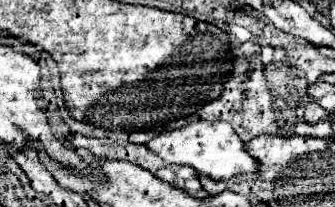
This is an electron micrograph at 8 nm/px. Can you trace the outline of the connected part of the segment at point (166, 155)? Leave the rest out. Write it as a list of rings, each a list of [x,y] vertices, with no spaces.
[[[195,122],[149,140],[147,148],[153,150],[167,164],[191,166],[211,180],[231,180],[241,174],[255,176],[255,172],[259,172],[259,160],[247,154],[245,144],[239,140],[237,132],[227,122]]]

